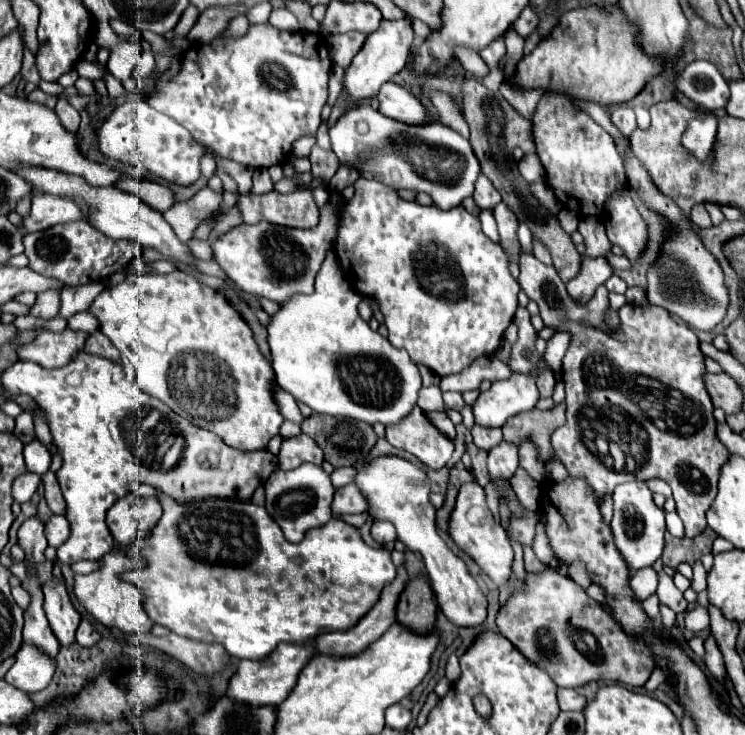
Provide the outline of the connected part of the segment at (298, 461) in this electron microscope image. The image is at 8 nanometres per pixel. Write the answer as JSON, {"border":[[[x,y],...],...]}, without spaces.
{"border":[[[301,434],[297,438],[283,440],[281,452],[279,452],[279,468],[281,470],[293,470],[305,462],[319,466],[323,462],[321,448],[317,448],[317,444],[305,434]]]}

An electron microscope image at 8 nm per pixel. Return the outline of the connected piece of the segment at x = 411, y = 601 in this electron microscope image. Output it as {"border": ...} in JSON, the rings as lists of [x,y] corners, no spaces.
{"border":[[[425,576],[407,582],[397,604],[397,622],[407,624],[413,632],[429,632],[435,628],[437,618],[435,592]]]}

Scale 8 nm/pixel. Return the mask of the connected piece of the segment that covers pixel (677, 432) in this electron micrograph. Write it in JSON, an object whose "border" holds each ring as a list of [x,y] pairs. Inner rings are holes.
{"border":[[[521,248],[519,268],[519,286],[529,300],[537,302],[545,326],[567,330],[573,336],[563,358],[567,422],[551,436],[555,454],[569,476],[583,476],[599,504],[603,504],[605,496],[613,494],[617,484],[661,478],[673,490],[685,534],[689,538],[701,534],[707,528],[705,512],[717,496],[719,474],[729,460],[729,452],[715,434],[713,404],[703,384],[703,352],[699,350],[699,340],[693,330],[671,318],[663,308],[625,304],[619,310],[621,328],[609,332],[603,320],[609,308],[605,286],[599,286],[595,296],[579,308],[569,298],[553,266],[539,262]],[[603,356],[609,360],[611,368],[615,368],[615,380],[611,380],[607,388],[603,388],[603,372],[599,374],[599,370],[603,370]],[[637,374],[649,376],[651,380],[647,380],[645,390],[635,384],[629,394],[625,394],[621,386],[625,382],[633,384]]]}

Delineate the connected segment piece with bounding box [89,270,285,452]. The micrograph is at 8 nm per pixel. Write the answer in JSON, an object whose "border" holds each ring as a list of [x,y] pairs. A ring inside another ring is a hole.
{"border":[[[179,270],[165,276],[127,276],[121,284],[105,288],[89,310],[97,316],[99,330],[113,342],[121,356],[133,364],[137,384],[179,416],[221,436],[225,444],[241,452],[265,450],[269,440],[279,434],[285,418],[275,400],[279,384],[275,382],[273,368],[259,352],[247,322],[231,308],[219,290],[199,284],[193,276]]]}

